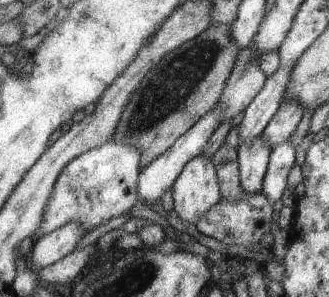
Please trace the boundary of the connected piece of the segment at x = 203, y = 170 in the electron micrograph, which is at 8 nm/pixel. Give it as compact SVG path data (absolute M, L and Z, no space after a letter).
M204 154L185 164L171 190L174 211L188 224L199 222L222 199L215 166Z

